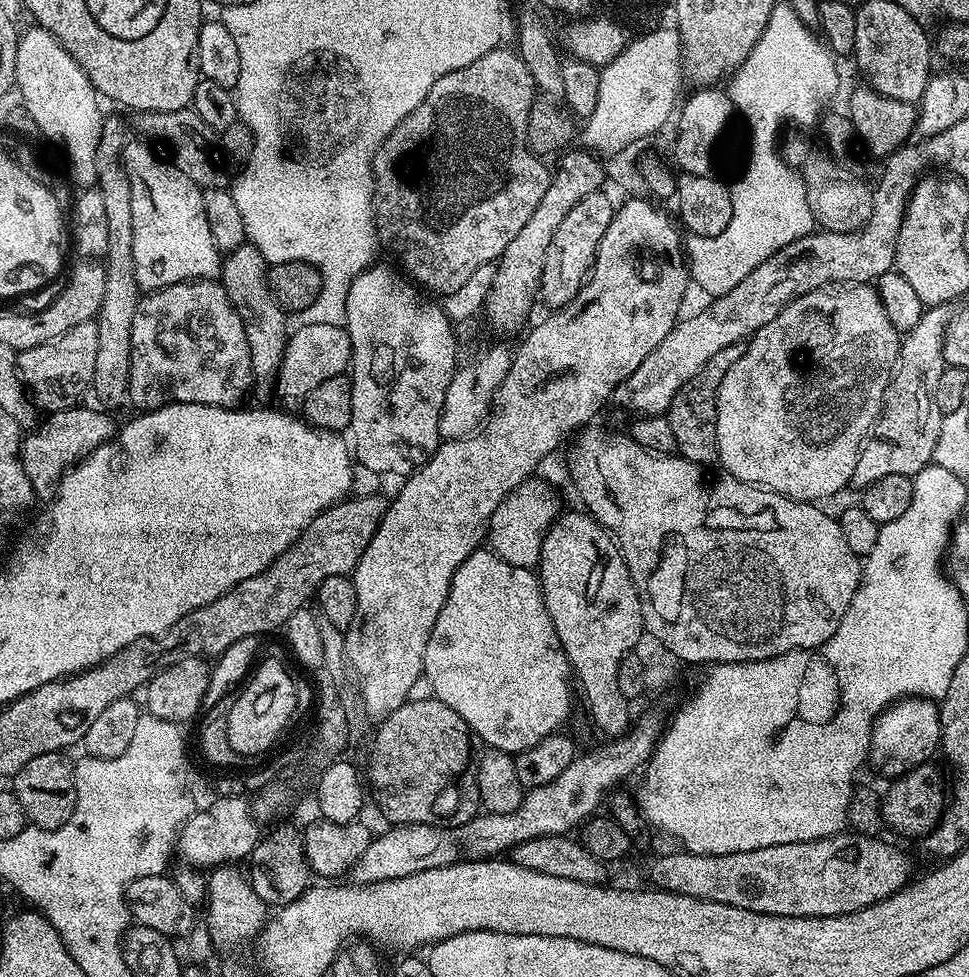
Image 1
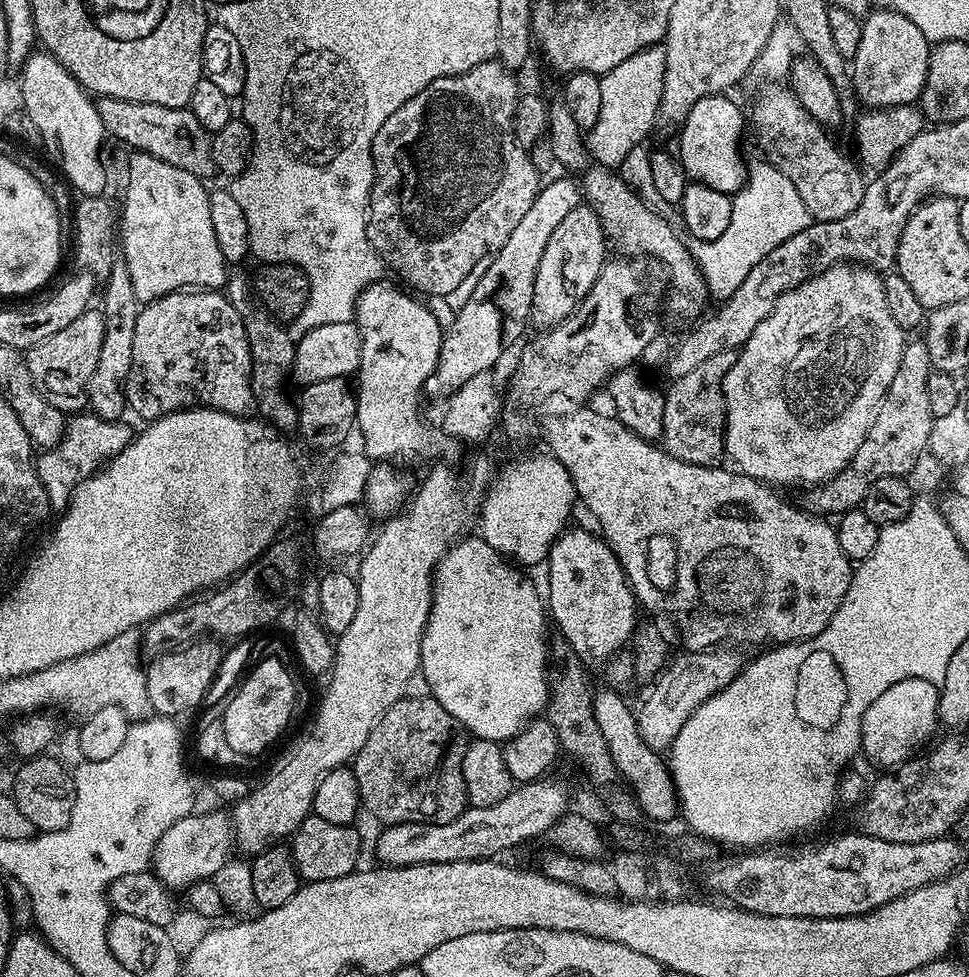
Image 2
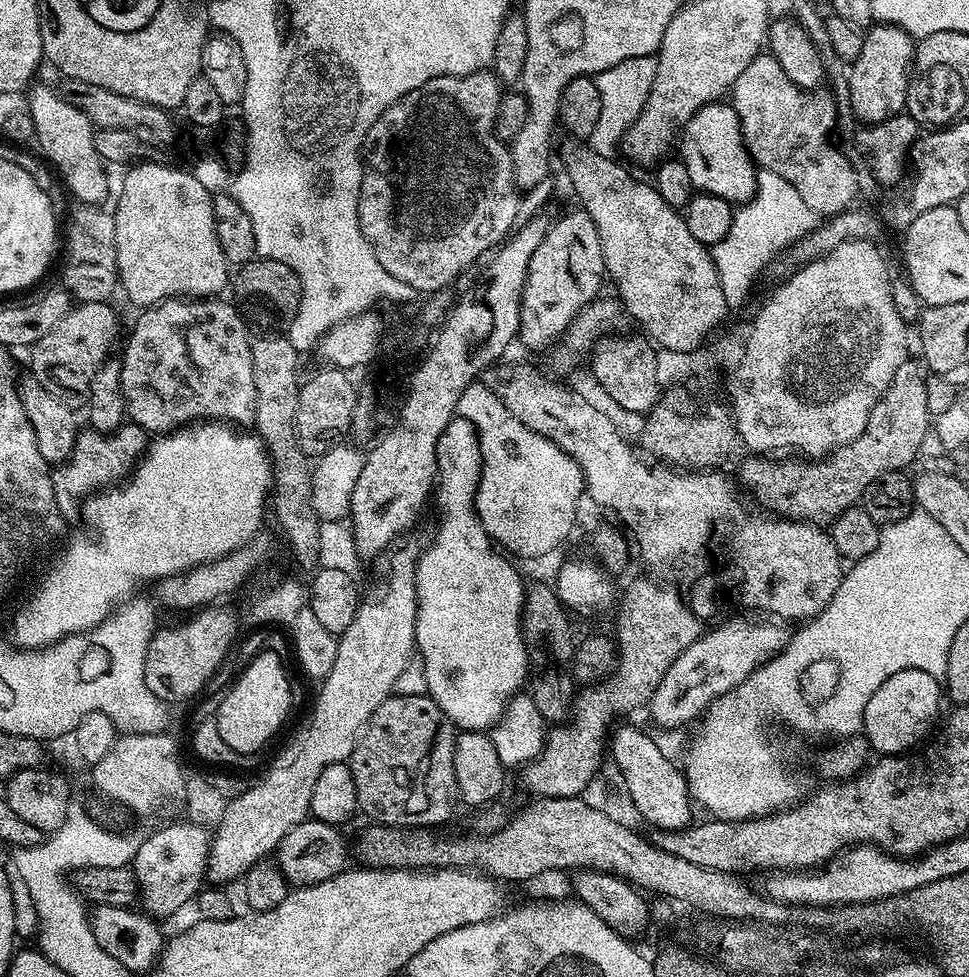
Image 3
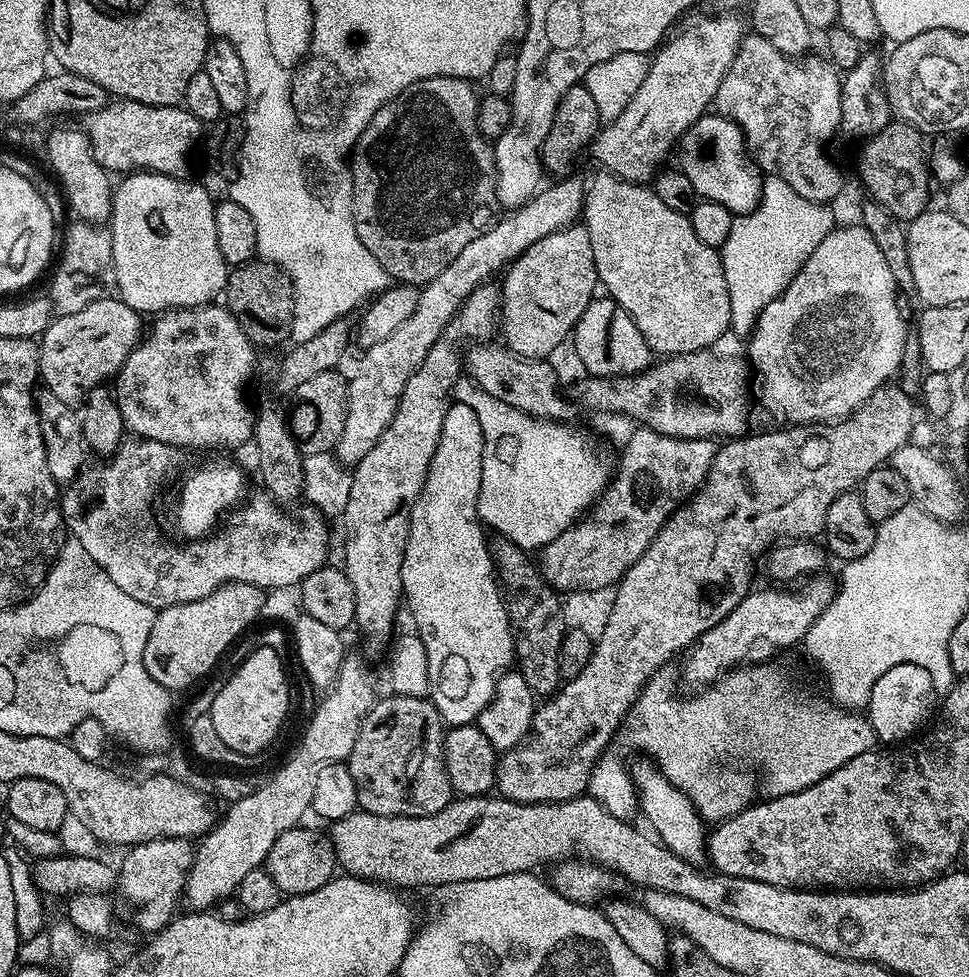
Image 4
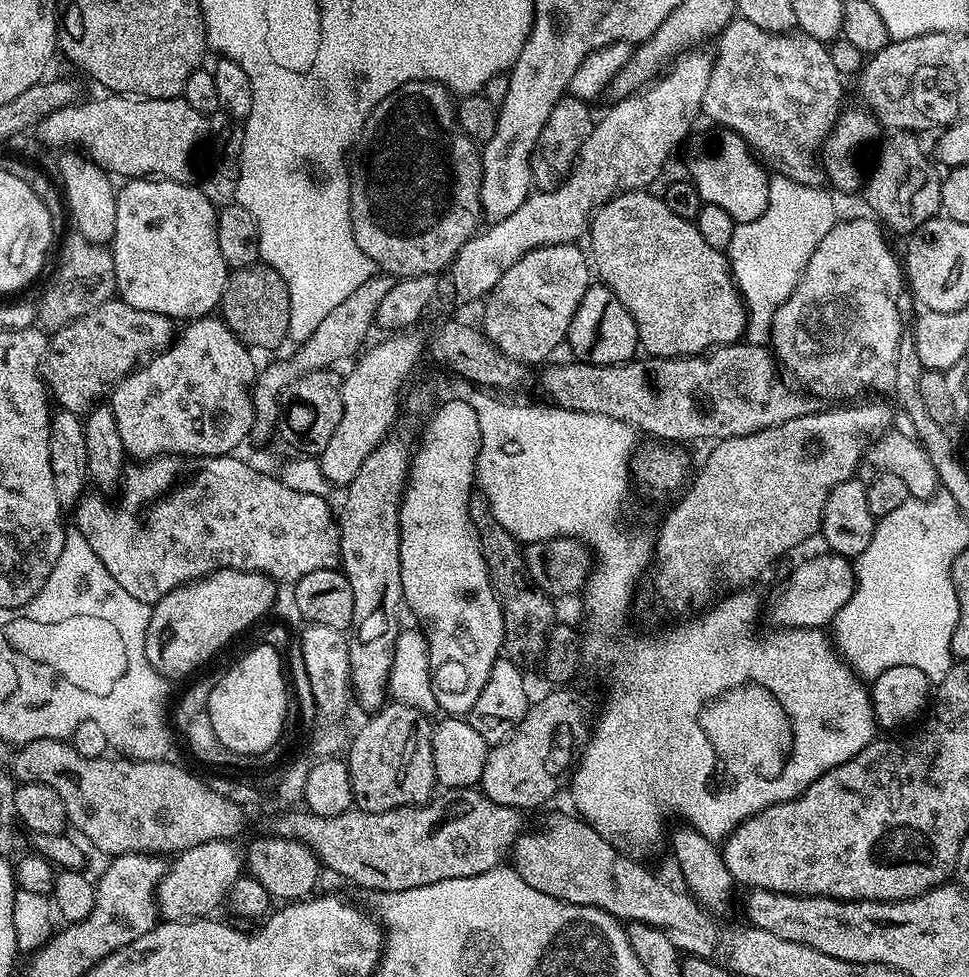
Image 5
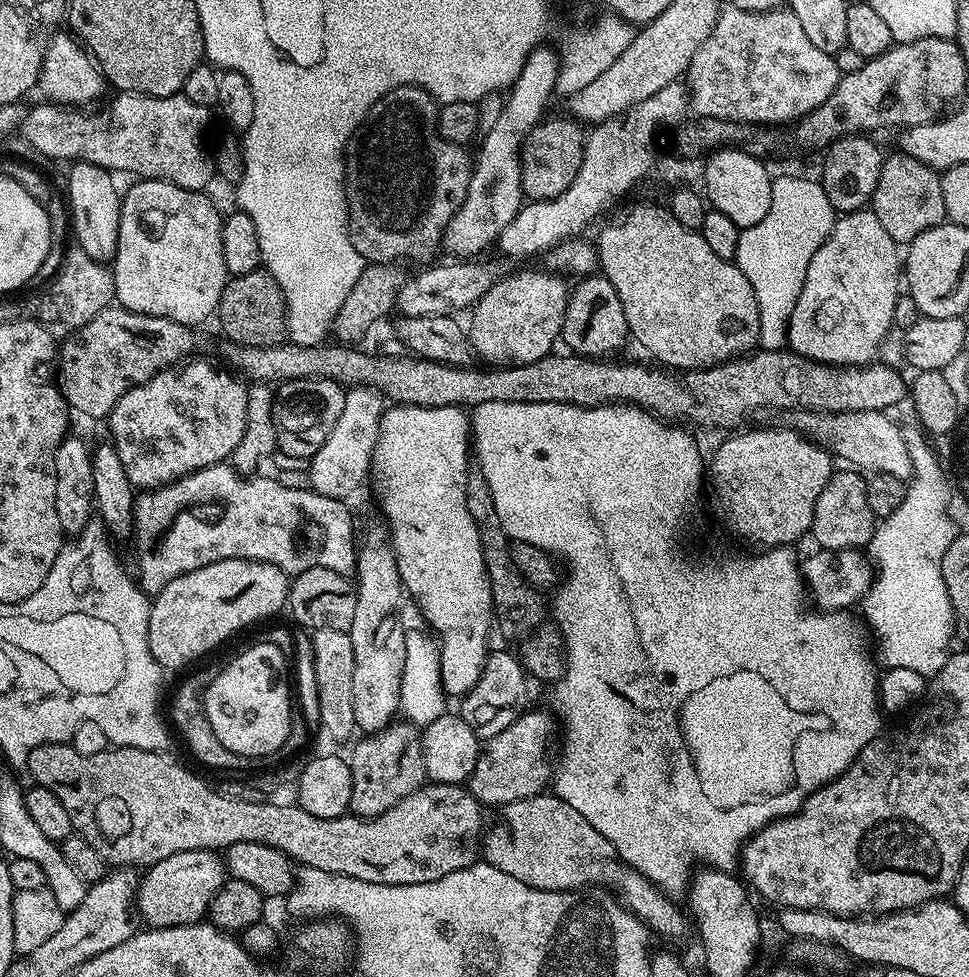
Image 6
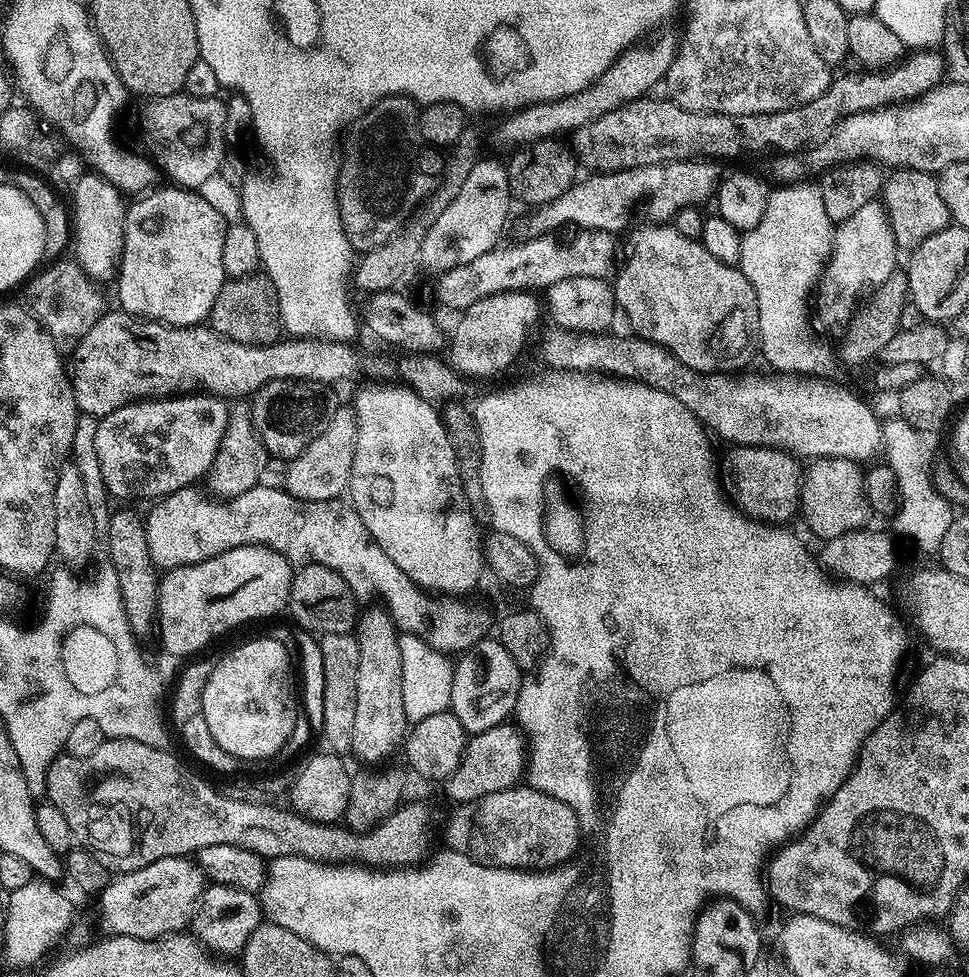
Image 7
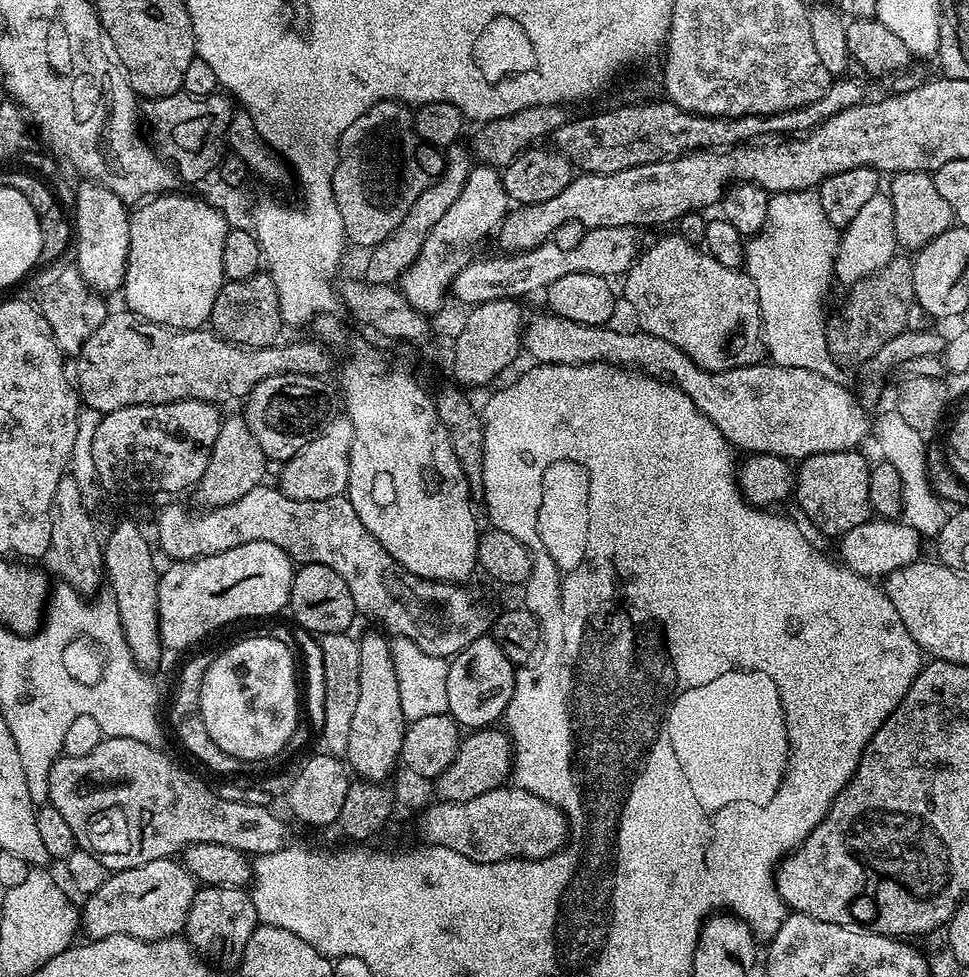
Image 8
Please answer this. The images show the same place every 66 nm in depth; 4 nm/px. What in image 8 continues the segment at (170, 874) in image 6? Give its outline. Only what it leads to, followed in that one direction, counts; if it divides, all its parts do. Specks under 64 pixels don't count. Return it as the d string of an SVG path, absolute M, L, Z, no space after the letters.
M169 858L166 860L159 860L158 862L146 862L141 866L141 868L122 868L116 871L113 871L107 882L101 886L101 888L93 892L91 896L87 897L83 901L84 908L82 906L82 932L85 932L85 937L101 940L107 936L129 936L130 938L138 938L139 940L166 940L172 937L175 937L177 934L183 933L184 923L188 920L188 911L190 906L194 902L198 891L198 881L196 877L191 876L183 866L183 863L179 859Z

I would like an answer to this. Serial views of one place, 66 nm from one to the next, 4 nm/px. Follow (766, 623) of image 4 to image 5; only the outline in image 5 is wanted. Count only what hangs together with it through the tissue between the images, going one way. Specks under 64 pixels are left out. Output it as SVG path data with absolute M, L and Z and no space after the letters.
M827 555L812 556L793 570L788 585L772 600L768 616L776 623L773 625L784 630L820 630L831 625L838 610L850 602L856 593L856 568L853 561L846 556Z

